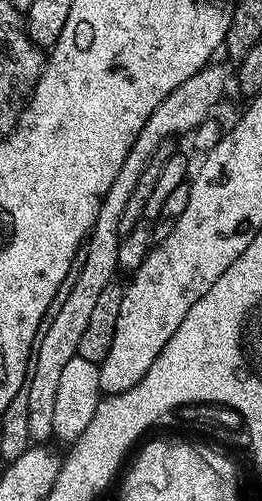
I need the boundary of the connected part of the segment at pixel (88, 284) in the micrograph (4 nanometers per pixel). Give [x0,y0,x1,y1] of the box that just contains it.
[28,62,226,442]

